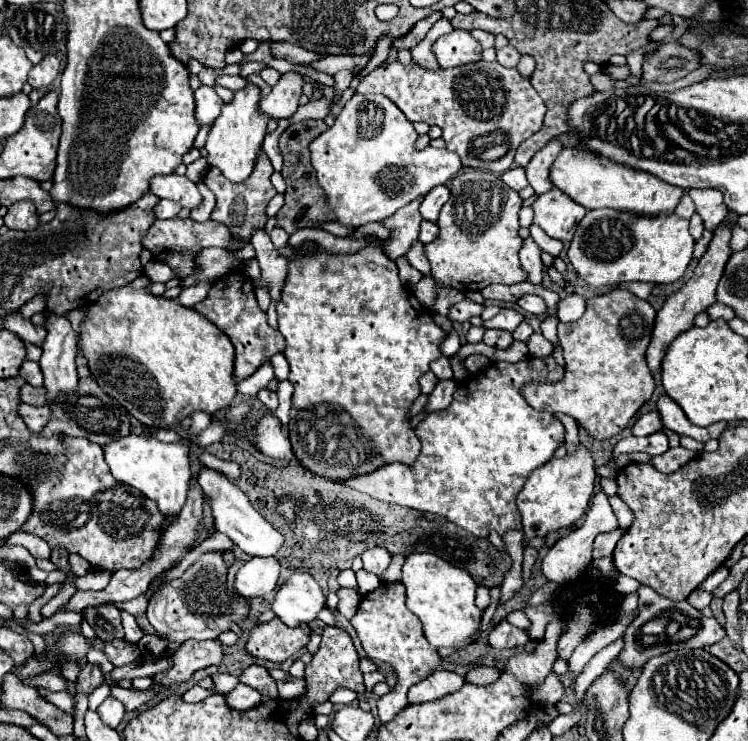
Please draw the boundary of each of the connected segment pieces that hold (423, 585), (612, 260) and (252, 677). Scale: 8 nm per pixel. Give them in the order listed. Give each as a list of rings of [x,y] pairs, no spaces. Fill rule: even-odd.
[[[410,553],[402,565],[402,583],[406,587],[406,605],[422,621],[424,637],[434,649],[464,649],[474,643],[482,611],[474,603],[476,583],[464,569],[450,565],[434,553]]]
[[[594,209],[578,223],[568,249],[568,259],[578,275],[592,287],[616,287],[624,281],[674,283],[678,281],[690,259],[694,239],[688,233],[688,219],[670,215],[636,215],[614,209]]]
[[[250,665],[246,669],[246,673],[242,673],[242,683],[256,689],[260,693],[260,697],[262,697],[262,703],[278,697],[276,681],[270,677],[268,669],[264,669],[260,665]]]

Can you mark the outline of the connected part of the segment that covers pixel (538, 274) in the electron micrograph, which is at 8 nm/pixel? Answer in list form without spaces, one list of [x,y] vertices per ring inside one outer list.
[[[526,237],[524,243],[522,243],[522,249],[520,249],[520,261],[522,261],[522,267],[528,273],[528,281],[532,281],[536,285],[542,283],[542,267],[544,265],[542,265],[540,255],[542,255],[540,247],[536,247],[532,237]]]

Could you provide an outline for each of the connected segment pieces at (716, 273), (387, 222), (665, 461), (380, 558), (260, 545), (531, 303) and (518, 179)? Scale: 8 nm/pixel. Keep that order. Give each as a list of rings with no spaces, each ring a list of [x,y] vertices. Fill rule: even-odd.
[[[728,219],[724,223],[720,223],[720,227],[714,229],[714,237],[706,249],[706,253],[702,255],[702,259],[698,261],[696,269],[694,269],[694,275],[686,281],[686,285],[682,289],[678,289],[676,293],[672,293],[662,309],[658,311],[656,315],[656,323],[654,323],[654,331],[652,331],[652,341],[650,341],[650,347],[646,351],[646,359],[648,359],[648,367],[650,371],[658,371],[660,369],[660,363],[670,347],[670,343],[684,331],[688,331],[692,325],[694,325],[694,317],[698,313],[702,313],[706,307],[710,307],[714,301],[716,301],[716,283],[720,281],[720,275],[724,271],[724,265],[730,257],[730,237],[732,237],[732,227],[728,225]]]
[[[420,195],[412,203],[404,205],[400,211],[396,211],[396,215],[382,221],[382,225],[388,227],[392,235],[388,241],[376,241],[376,243],[392,261],[406,255],[410,245],[414,241],[418,241],[420,223],[422,223],[422,215],[420,215],[418,207],[422,201],[424,201],[424,195]]]
[[[676,447],[676,449],[668,449],[662,457],[652,457],[648,463],[656,469],[662,469],[664,473],[674,473],[694,457],[696,457],[694,451],[684,449],[684,447]]]
[[[372,547],[372,549],[366,549],[362,553],[362,559],[364,559],[366,571],[382,575],[390,563],[390,553],[384,547]]]
[[[202,467],[198,473],[198,483],[204,489],[204,495],[210,499],[210,507],[212,507],[212,515],[214,515],[214,525],[216,531],[228,535],[234,545],[238,545],[246,555],[252,557],[272,557],[280,551],[282,543],[284,543],[284,535],[278,533],[248,501],[248,497],[220,471],[214,469],[206,469]]]
[[[522,295],[516,303],[518,303],[518,307],[522,307],[528,313],[534,313],[534,315],[546,313],[546,303],[538,295]]]
[[[520,167],[508,169],[500,179],[502,179],[510,189],[514,189],[514,191],[520,191],[520,189],[524,189],[524,187],[528,185],[528,181],[526,181],[526,171],[520,169]]]

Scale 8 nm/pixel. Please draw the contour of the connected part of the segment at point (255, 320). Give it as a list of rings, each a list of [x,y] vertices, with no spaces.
[[[243,270],[231,271],[217,279],[214,287],[210,289],[208,297],[194,307],[208,321],[212,321],[220,331],[224,331],[228,335],[228,339],[232,341],[232,345],[236,349],[234,377],[238,381],[250,377],[262,365],[264,359],[270,359],[272,355],[284,351],[284,339],[276,329],[272,329],[266,323],[266,315],[260,311],[260,307],[256,303],[254,290],[253,280]]]

